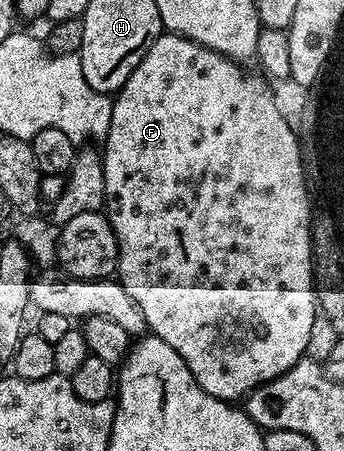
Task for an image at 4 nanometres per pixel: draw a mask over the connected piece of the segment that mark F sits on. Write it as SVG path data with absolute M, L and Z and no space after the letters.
M163 32L113 98L112 123L104 138L106 149L101 150L106 192L104 216L118 241L117 280L121 281L124 291L132 295L140 311L144 311L147 330L164 339L164 343L188 363L188 371L192 371L196 383L200 383L208 395L231 403L237 402L237 397L238 400L245 398L259 385L284 375L284 371L307 356L309 349L306 348L314 337L314 320L320 317L314 279L314 242L311 240L312 193L308 188L299 134L282 114L270 90L271 82L265 76L245 73L242 68L239 62L223 53L189 41L179 33Z

